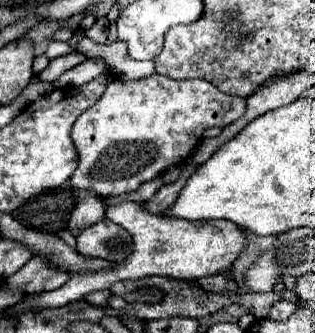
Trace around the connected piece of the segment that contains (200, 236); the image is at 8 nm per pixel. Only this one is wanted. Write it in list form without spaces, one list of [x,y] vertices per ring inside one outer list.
[[[121,203],[107,207],[105,217],[115,221],[117,225],[125,227],[133,241],[135,241],[135,251],[131,257],[121,261],[115,269],[105,269],[101,273],[79,273],[71,277],[65,285],[59,289],[41,293],[37,297],[31,297],[29,301],[21,303],[21,309],[43,309],[43,307],[63,307],[71,301],[81,299],[83,295],[97,291],[97,289],[109,289],[117,281],[125,279],[143,279],[149,275],[161,275],[161,277],[171,277],[171,279],[199,279],[207,275],[215,275],[219,271],[229,269],[243,249],[247,247],[247,237],[245,233],[231,221],[185,221],[185,219],[173,219],[165,215],[151,215],[147,213],[139,203]]]

